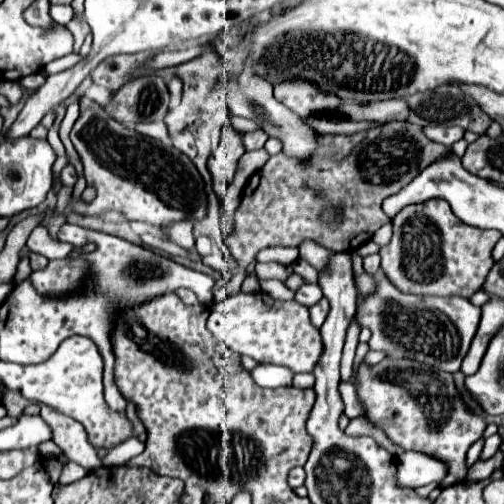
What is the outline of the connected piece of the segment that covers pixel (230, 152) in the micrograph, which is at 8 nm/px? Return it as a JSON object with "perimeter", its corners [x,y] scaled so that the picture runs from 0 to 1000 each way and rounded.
{"perimeter":[[[450,240],[438,256],[438,284],[419,304],[419,312],[411,319],[411,331],[415,331],[423,359],[427,359],[427,379],[435,387],[442,387],[450,367],[458,363],[458,355],[466,347],[470,319],[482,304],[486,304],[486,296],[482,296],[482,284],[478,284],[478,268]]]}

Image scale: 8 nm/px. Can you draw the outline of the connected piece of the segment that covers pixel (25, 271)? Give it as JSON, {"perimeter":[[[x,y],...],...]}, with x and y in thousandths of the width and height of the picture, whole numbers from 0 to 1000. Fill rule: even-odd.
{"perimeter":[[[52,502],[36,524],[34,542],[30,544],[30,554],[26,554],[26,565],[50,556],[62,540],[58,508]]]}

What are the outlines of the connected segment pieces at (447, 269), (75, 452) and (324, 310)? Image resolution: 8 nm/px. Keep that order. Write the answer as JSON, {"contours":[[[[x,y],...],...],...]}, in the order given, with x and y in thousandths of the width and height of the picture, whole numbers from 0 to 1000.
{"contours":[[[[879,395],[808,407],[780,435],[780,474],[756,490],[756,538],[800,581],[859,589],[935,589],[974,538],[978,490],[994,474],[982,454],[942,454],[895,423]]],[[[77,804],[77,808],[81,808],[85,835],[105,855],[105,879],[125,895],[125,903],[133,903],[141,915],[157,919],[173,935],[204,927],[204,915],[192,903],[192,891],[181,883],[165,843],[157,843],[141,827],[105,815],[93,804]]],[[[641,589],[633,601],[625,601],[621,609],[613,609],[613,617],[617,617],[617,641],[625,645],[625,649],[637,649],[641,645],[641,637],[649,633],[649,621],[653,621],[653,597]]]]}

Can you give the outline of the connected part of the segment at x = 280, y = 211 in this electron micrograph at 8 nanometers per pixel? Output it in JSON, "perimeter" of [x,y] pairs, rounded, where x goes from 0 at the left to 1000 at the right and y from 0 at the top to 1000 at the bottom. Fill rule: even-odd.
{"perimeter":[[[780,240],[764,244],[752,256],[704,264],[704,268],[641,268],[637,272],[637,296],[629,312],[613,323],[597,323],[585,315],[565,312],[562,304],[542,308],[486,367],[478,407],[466,423],[466,454],[450,470],[450,486],[474,526],[474,538],[446,565],[452,585],[478,577],[478,565],[488,550],[490,526],[498,526],[518,494],[530,490],[589,490],[601,474],[621,474],[633,486],[657,494],[657,498],[688,498],[700,502],[720,482],[736,478],[740,462],[772,442],[772,431],[760,423],[756,403],[764,391],[784,387],[796,379],[827,343],[835,343],[847,327],[887,308],[887,292],[875,284],[851,280],[831,248],[819,248],[812,240]],[[645,403],[677,407],[681,411],[681,446],[665,450],[641,450],[633,442],[633,423]]]}

